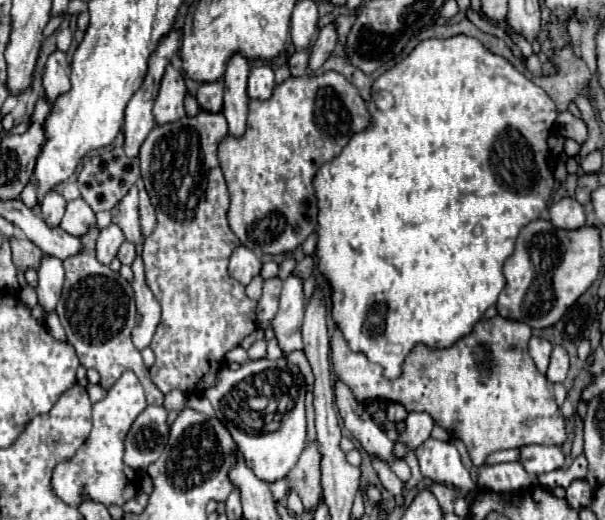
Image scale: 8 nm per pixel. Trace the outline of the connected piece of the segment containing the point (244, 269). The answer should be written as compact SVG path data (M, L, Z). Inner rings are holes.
M239 245L229 259L229 273L239 283L247 285L255 275L259 275L261 261L255 257L255 253L243 245Z

